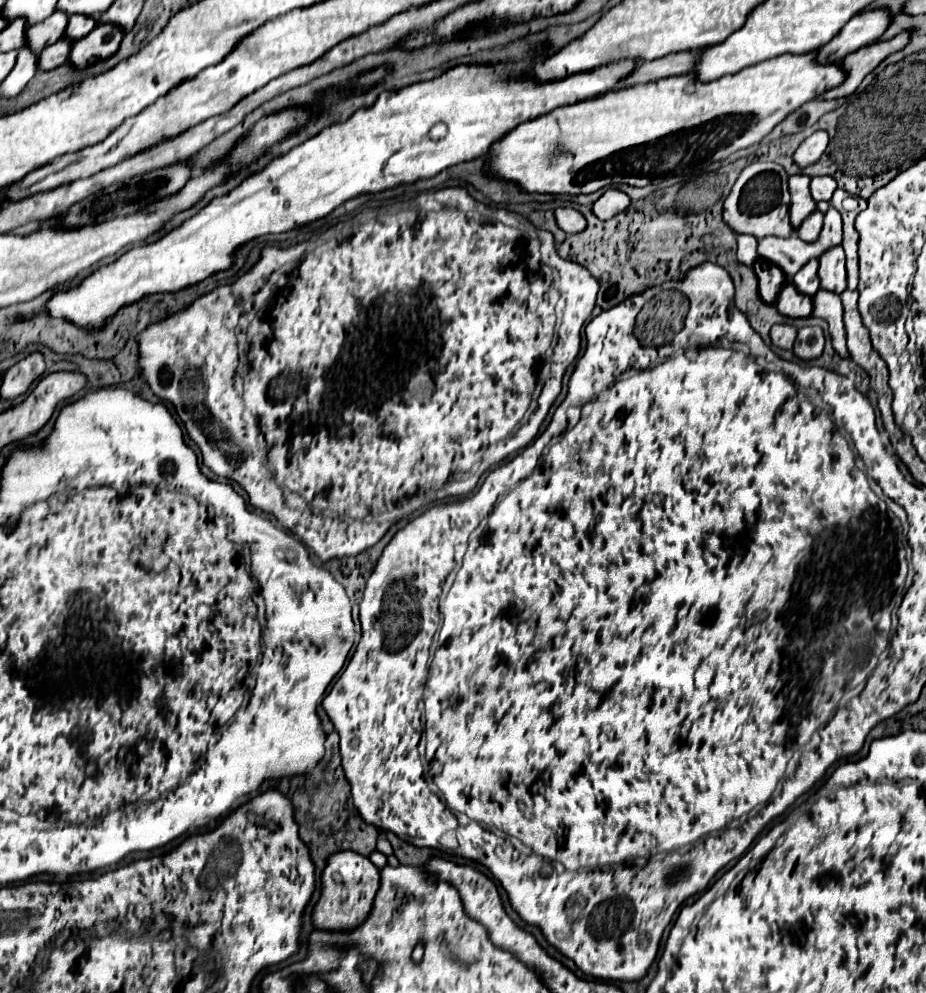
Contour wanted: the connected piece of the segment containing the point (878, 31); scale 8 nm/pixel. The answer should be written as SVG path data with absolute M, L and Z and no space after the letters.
M888 7L856 13L830 43L818 49L818 61L842 61L848 53L876 43L888 29L888 21L892 21Z

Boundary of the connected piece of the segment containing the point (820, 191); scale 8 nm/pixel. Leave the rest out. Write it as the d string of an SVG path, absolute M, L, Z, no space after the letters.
M832 175L814 177L810 183L810 193L814 201L830 201L834 189L836 189L836 179Z

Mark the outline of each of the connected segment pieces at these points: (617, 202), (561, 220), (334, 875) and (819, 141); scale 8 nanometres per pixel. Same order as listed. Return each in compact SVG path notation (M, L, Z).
M608 189L594 205L592 205L592 211L598 219L606 221L606 219L612 219L614 215L622 213L626 207L630 205L630 197L620 191L620 189Z
M558 207L556 221L558 221L560 229L564 229L564 233L578 233L586 227L584 215L572 207Z
M338 851L332 853L326 861L326 867L322 871L322 889L320 889L320 899L312 909L312 923L318 929L354 929L358 927L370 907L372 899L376 895L380 883L378 867L364 855L356 851Z
M824 129L814 131L814 133L812 133L808 139L804 139L802 145L796 149L794 161L796 161L800 167L806 167L806 165L818 161L820 155L824 153L824 149L828 147L828 143L830 143L830 135L828 135Z

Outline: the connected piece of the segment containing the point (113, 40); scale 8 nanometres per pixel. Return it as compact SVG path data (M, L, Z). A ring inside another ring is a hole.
M98 23L88 37L82 37L72 43L70 49L70 65L76 69L84 69L88 65L98 63L100 59L108 59L116 53L124 33L120 27L110 23Z

